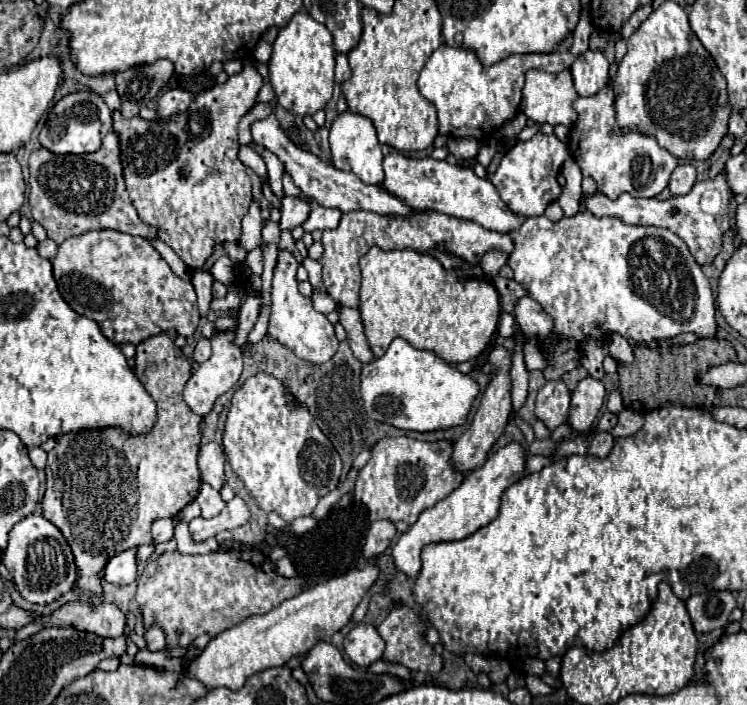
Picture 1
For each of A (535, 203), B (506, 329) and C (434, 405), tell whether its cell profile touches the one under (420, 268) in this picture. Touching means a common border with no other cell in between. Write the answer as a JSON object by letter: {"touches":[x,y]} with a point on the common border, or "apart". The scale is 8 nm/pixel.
{"A":"apart","B":{"touches":[498,321]},"C":{"touches":[416,348]}}

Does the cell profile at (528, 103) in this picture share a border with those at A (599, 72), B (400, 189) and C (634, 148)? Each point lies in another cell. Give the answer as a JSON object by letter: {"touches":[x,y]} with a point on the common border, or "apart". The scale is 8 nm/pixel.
{"A":{"touches":[573,82]},"B":"apart","C":{"touches":[575,110]}}

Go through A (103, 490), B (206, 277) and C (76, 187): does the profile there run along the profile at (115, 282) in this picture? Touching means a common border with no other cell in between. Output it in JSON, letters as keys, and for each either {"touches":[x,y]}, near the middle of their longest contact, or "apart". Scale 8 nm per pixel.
{"A":{"touches":[150,337]},"B":{"touches":[196,299]},"C":{"touches":[107,228]}}

